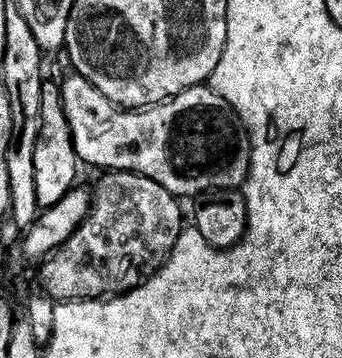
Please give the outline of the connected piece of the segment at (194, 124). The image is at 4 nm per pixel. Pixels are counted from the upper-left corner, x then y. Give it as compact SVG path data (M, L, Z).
M68 73L68 76L62 79L60 83L60 100L64 106L64 116L70 125L72 144L76 150L76 158L81 164L89 163L92 167L104 167L100 169L103 169L105 172L133 171L136 175L150 177L150 181L162 185L162 189L166 189L171 195L177 197L185 197L184 195L200 195L199 197L204 197L209 193L218 191L234 191L243 188L244 182L248 180L248 164L250 162L248 132L240 126L240 120L237 119L236 114L232 112L232 107L226 105L226 101L222 97L218 97L214 94L211 86L201 85L191 87L190 89L186 89L182 94L175 95L171 101L159 104L155 107L147 109L121 109L117 107L115 103L111 103L97 87L90 85L90 81L86 81L86 77L75 73Z

